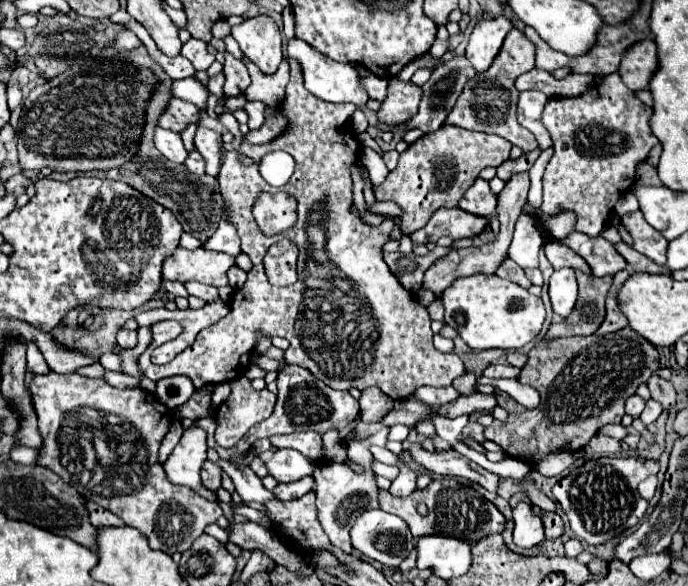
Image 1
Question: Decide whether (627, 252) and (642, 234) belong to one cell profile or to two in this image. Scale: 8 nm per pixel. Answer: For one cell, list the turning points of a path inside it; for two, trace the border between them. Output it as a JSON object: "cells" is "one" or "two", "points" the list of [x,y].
{"cells":"two","points":[[632,246],[637,252],[639,252],[640,255],[648,256],[651,260],[653,260],[653,262],[655,262],[655,264],[666,267]]}

